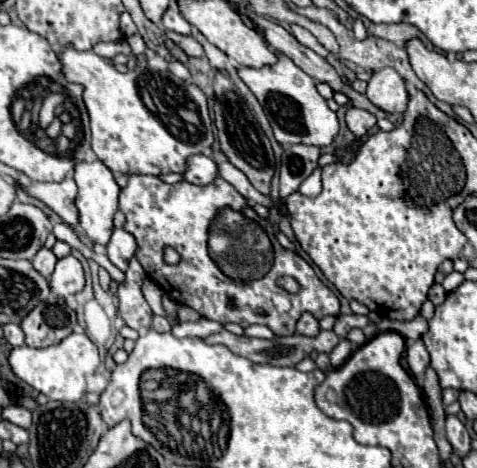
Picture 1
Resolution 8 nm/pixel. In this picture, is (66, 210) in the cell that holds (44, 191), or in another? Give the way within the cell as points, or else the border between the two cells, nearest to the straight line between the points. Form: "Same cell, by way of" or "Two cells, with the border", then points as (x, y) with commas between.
Same cell, by way of (56, 203)

